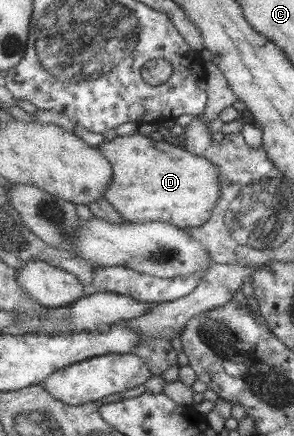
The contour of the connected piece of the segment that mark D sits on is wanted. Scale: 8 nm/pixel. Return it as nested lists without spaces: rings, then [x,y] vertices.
[[[146,135],[117,136],[99,145],[111,161],[113,179],[103,194],[126,222],[147,223],[162,221],[178,228],[193,229],[206,224],[219,204],[221,188],[219,168],[207,157],[196,156],[184,146],[151,140]]]

